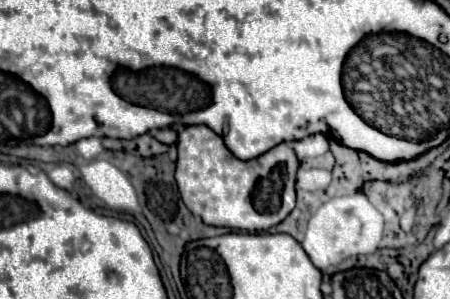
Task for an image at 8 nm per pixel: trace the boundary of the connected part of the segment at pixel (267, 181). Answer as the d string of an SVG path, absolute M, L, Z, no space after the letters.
M185 126L179 132L177 148L179 148L179 158L177 158L175 180L179 194L185 206L191 210L191 214L201 218L205 224L225 226L243 232L257 232L283 222L289 216L289 212L295 208L295 174L299 168L299 160L287 142L281 142L269 152L243 162L235 158L223 144L223 138L217 136L213 130L209 130L207 126Z

